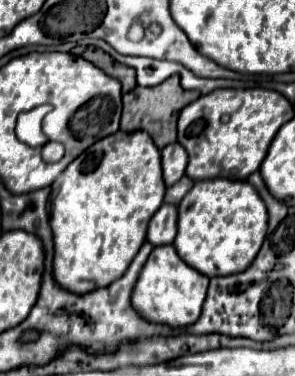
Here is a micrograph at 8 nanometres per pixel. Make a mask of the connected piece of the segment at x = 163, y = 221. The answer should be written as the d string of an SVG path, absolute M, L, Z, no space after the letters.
M162 204L160 210L152 216L146 240L154 246L172 244L176 238L176 222L178 222L178 206L176 204Z

